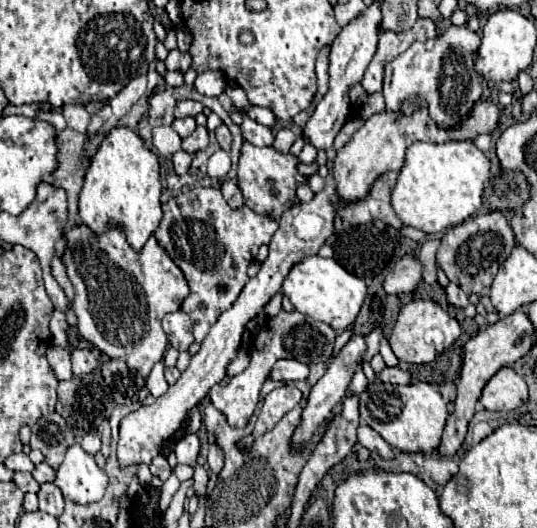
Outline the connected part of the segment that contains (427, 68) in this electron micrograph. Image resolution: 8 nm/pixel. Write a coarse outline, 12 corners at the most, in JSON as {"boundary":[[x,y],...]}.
{"boundary":[[451,25],[387,63],[385,111],[459,127],[481,35]]}

